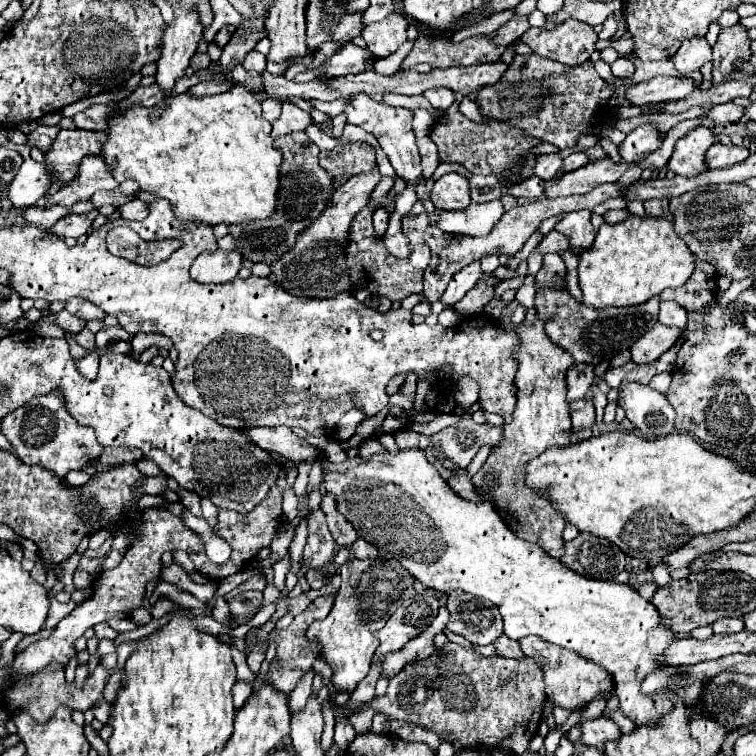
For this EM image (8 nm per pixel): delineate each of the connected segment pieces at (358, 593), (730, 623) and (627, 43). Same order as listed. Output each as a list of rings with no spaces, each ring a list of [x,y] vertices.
[[[349,560],[339,568],[343,578],[337,592],[333,610],[325,620],[313,622],[307,630],[307,640],[317,642],[321,656],[333,668],[335,692],[353,692],[357,682],[367,676],[373,652],[379,646],[375,638],[377,630],[389,620],[389,616],[409,598],[415,596],[413,576],[397,564],[397,560]]]
[[[721,618],[712,624],[714,634],[737,633],[743,628],[745,628],[743,618]]]
[[[629,32],[623,36],[623,38],[619,38],[615,44],[613,44],[613,48],[621,54],[621,56],[627,56],[627,54],[633,54],[633,36],[629,36]]]

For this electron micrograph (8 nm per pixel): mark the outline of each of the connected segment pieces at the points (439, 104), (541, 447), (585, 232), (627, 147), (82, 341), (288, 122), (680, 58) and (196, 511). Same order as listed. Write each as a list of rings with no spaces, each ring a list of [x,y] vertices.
[[[431,88],[423,96],[431,102],[433,108],[447,110],[453,104],[453,90],[449,90],[449,88]]]
[[[535,320],[533,326],[523,324],[519,330],[519,338],[521,352],[517,352],[519,370],[515,376],[515,416],[509,424],[503,426],[503,440],[491,448],[489,458],[471,480],[475,492],[493,504],[493,508],[501,514],[501,518],[507,522],[507,526],[511,526],[515,534],[521,534],[521,538],[525,540],[539,540],[539,546],[551,558],[561,558],[561,532],[567,520],[547,498],[539,496],[533,488],[525,484],[525,466],[529,460],[537,458],[551,446],[571,444],[571,418],[569,406],[565,404],[565,372],[573,364],[573,358],[547,338],[541,320]]]
[[[591,210],[569,212],[569,216],[563,216],[555,224],[555,230],[569,236],[571,246],[589,248],[589,244],[593,244],[593,238],[595,238],[595,232],[591,226]]]
[[[641,124],[625,138],[625,142],[619,148],[619,154],[625,162],[633,162],[633,160],[637,162],[637,160],[643,160],[645,156],[649,156],[653,150],[657,150],[661,146],[661,142],[663,140],[661,140],[655,124]]]
[[[83,328],[83,330],[75,336],[75,340],[77,340],[79,346],[83,346],[83,348],[87,348],[89,351],[95,351],[95,334],[93,334],[89,328]]]
[[[283,102],[283,112],[273,122],[273,138],[295,132],[295,130],[305,130],[311,124],[313,124],[313,118],[309,112],[297,108],[293,102]]]
[[[693,38],[681,44],[677,54],[671,58],[679,74],[689,74],[699,70],[705,62],[711,60],[711,46],[705,38]]]
[[[181,486],[175,490],[179,495],[180,502],[195,516],[202,517],[201,498],[195,492],[185,490]]]

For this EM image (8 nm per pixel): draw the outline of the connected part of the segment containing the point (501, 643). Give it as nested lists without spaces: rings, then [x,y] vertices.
[[[501,634],[501,636],[495,640],[495,648],[497,648],[497,654],[501,654],[501,656],[505,656],[505,658],[515,658],[515,660],[523,660],[523,658],[525,658],[519,642],[509,640],[505,634]]]

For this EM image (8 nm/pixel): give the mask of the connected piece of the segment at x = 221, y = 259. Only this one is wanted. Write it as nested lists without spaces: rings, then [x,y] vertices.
[[[217,250],[213,254],[201,254],[190,268],[190,277],[199,283],[225,283],[237,278],[241,270],[239,252]]]

